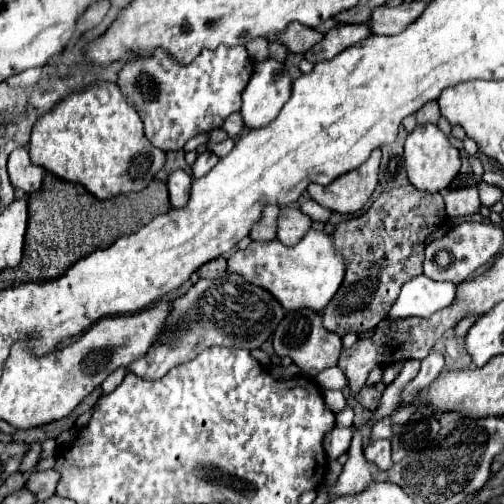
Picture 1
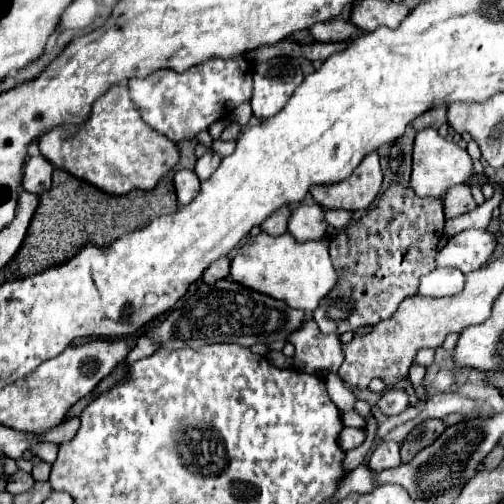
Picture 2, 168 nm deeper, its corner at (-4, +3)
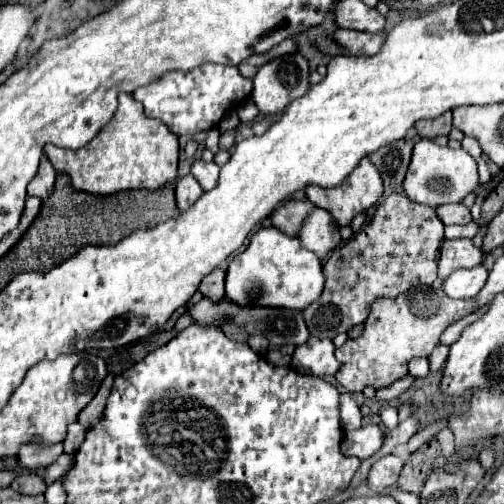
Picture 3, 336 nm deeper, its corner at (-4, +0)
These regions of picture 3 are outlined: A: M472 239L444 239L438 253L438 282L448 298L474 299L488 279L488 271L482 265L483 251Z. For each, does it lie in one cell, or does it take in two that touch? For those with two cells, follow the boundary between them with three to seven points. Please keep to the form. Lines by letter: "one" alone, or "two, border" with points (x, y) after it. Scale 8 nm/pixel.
A: two, border (481, 265), (457, 269), (439, 282)

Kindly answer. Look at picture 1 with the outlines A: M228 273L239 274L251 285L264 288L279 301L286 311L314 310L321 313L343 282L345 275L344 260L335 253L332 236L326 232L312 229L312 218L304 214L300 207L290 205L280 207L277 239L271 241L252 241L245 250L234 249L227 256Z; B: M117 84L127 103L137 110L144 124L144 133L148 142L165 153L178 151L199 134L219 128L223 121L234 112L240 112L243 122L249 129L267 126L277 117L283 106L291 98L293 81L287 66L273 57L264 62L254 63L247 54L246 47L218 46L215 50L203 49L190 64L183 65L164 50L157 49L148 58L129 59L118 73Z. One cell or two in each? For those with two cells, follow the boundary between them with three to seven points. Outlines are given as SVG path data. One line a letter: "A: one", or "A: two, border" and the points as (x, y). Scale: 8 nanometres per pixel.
A: two, border (311, 229), (293, 245), (287, 246), (276, 239)
B: two, border (254, 63), (252, 74), (242, 90), (240, 111)

